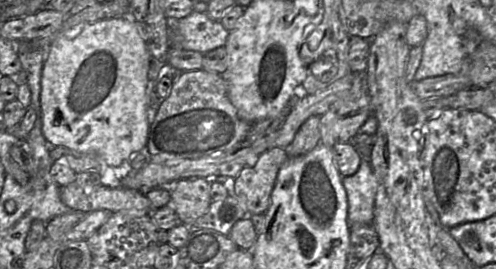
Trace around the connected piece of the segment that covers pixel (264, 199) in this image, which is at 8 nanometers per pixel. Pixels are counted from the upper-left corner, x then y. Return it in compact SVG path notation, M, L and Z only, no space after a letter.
M269 148L259 155L253 166L245 167L234 178L235 197L245 212L266 212L278 171L287 159L285 149Z

